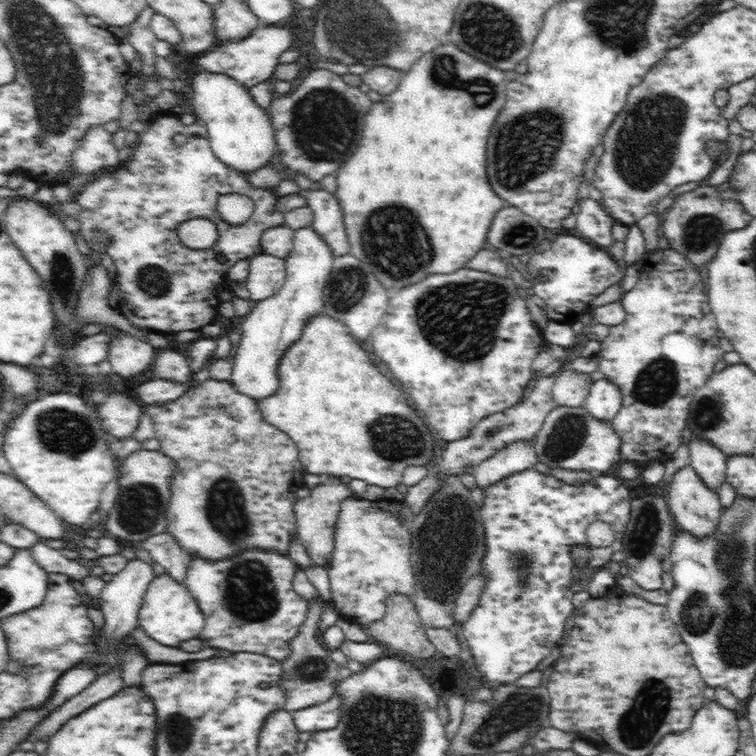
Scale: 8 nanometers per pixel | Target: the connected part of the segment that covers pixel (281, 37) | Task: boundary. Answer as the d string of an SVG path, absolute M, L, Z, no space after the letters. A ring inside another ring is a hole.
M280 23L260 24L250 33L248 38L217 46L213 49L214 52L200 58L200 64L208 71L222 72L232 76L245 88L250 89L252 86L264 83L273 77L275 66L278 64L278 57L290 49L292 42L294 42L294 32L290 26L280 26Z

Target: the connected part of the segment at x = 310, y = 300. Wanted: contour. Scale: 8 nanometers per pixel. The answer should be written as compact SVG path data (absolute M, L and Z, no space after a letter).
M310 226L293 230L294 246L285 259L286 284L270 298L252 303L254 310L242 322L242 342L234 362L230 383L239 393L254 400L273 393L278 388L276 365L282 351L300 338L307 318L323 312L324 289L335 259L328 242Z

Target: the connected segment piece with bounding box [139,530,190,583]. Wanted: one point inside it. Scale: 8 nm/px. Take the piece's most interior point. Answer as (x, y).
(165, 550)

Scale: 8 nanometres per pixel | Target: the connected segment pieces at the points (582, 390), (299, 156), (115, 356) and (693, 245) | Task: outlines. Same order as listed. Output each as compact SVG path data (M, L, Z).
M568 367L559 370L554 379L552 393L557 405L582 405L593 383L590 373L578 372Z
M315 68L292 94L271 103L269 118L274 124L273 130L284 164L315 182L338 171L356 152L373 101L358 87L344 82L341 76Z
M107 327L106 333L111 338L107 360L116 374L132 376L136 372L146 370L152 364L157 349L149 343L134 337L124 329Z
M699 184L673 198L673 203L664 216L664 234L670 238L672 250L680 252L689 264L695 266L695 270L699 270L701 264L708 264L714 258L728 231L746 227L746 220L742 218L744 211L743 205L738 202L722 202L720 198L716 198L714 186Z

